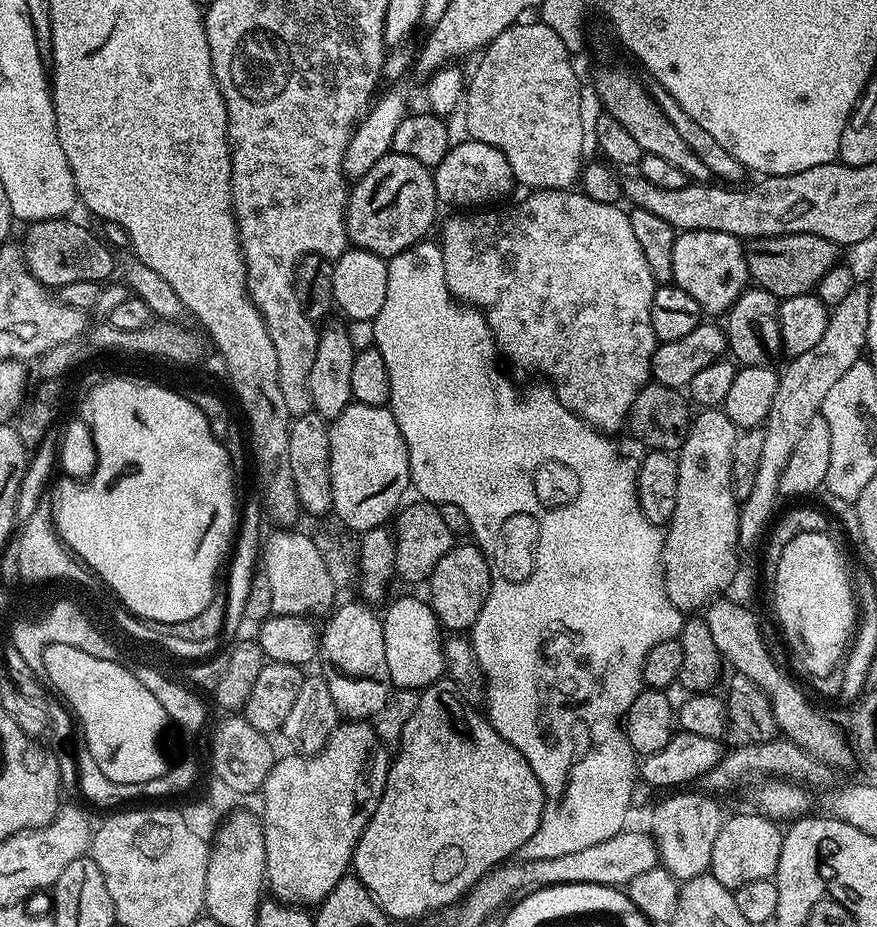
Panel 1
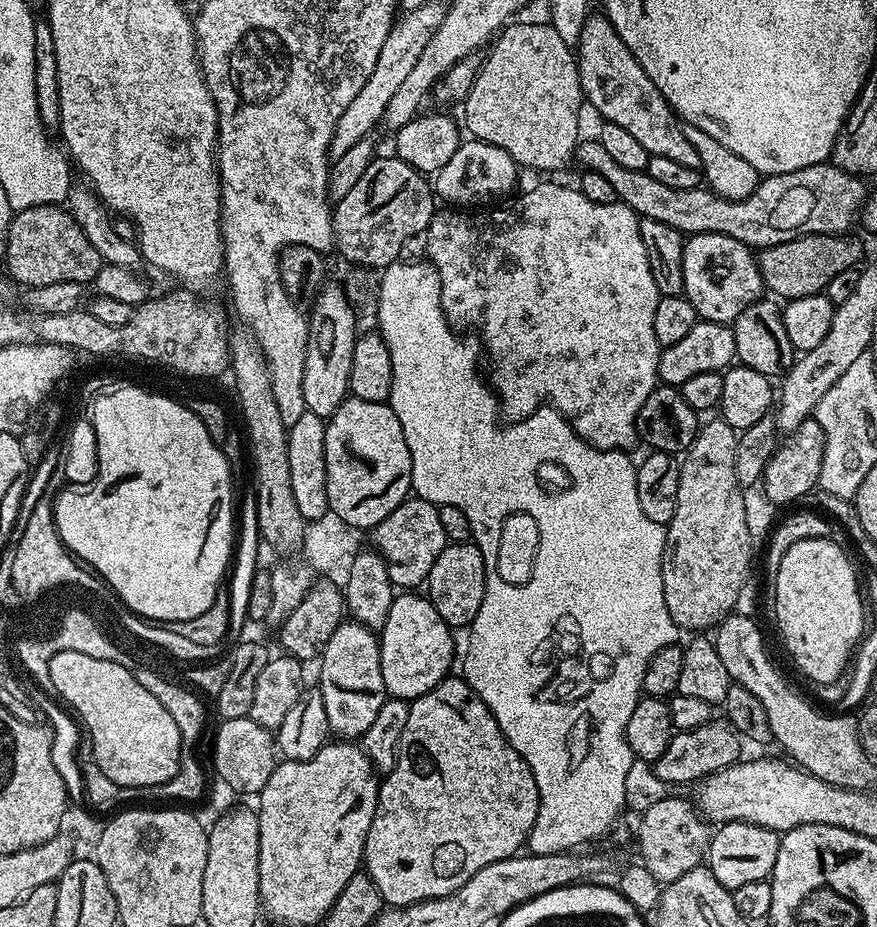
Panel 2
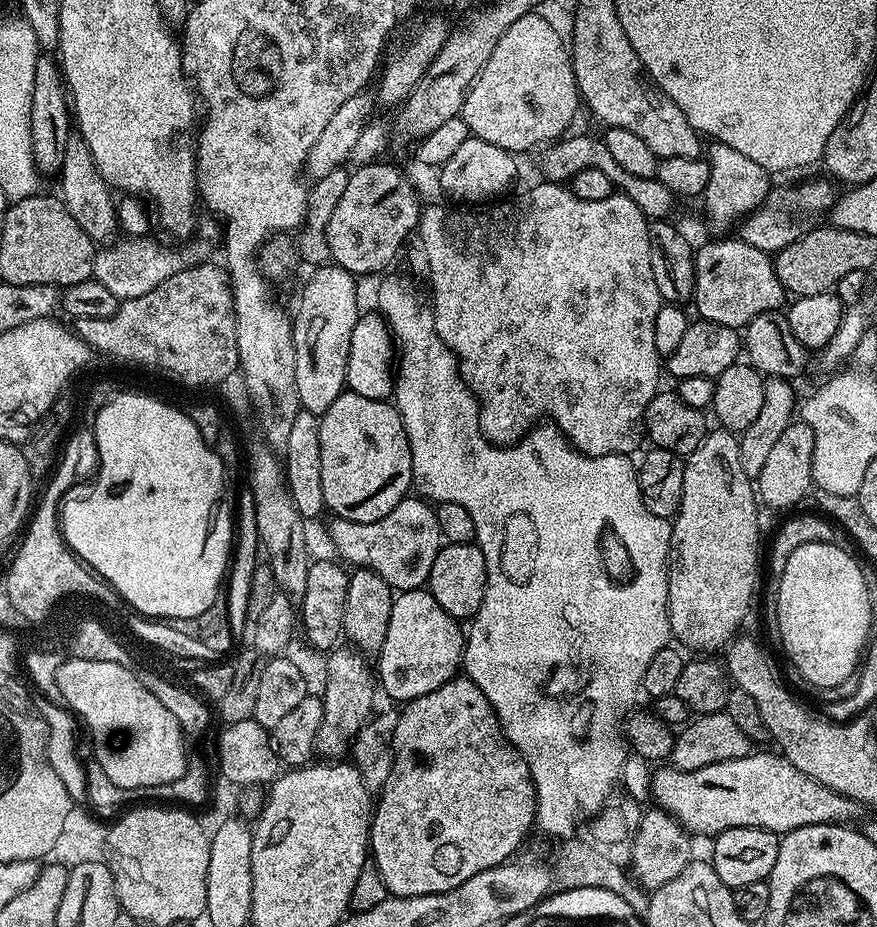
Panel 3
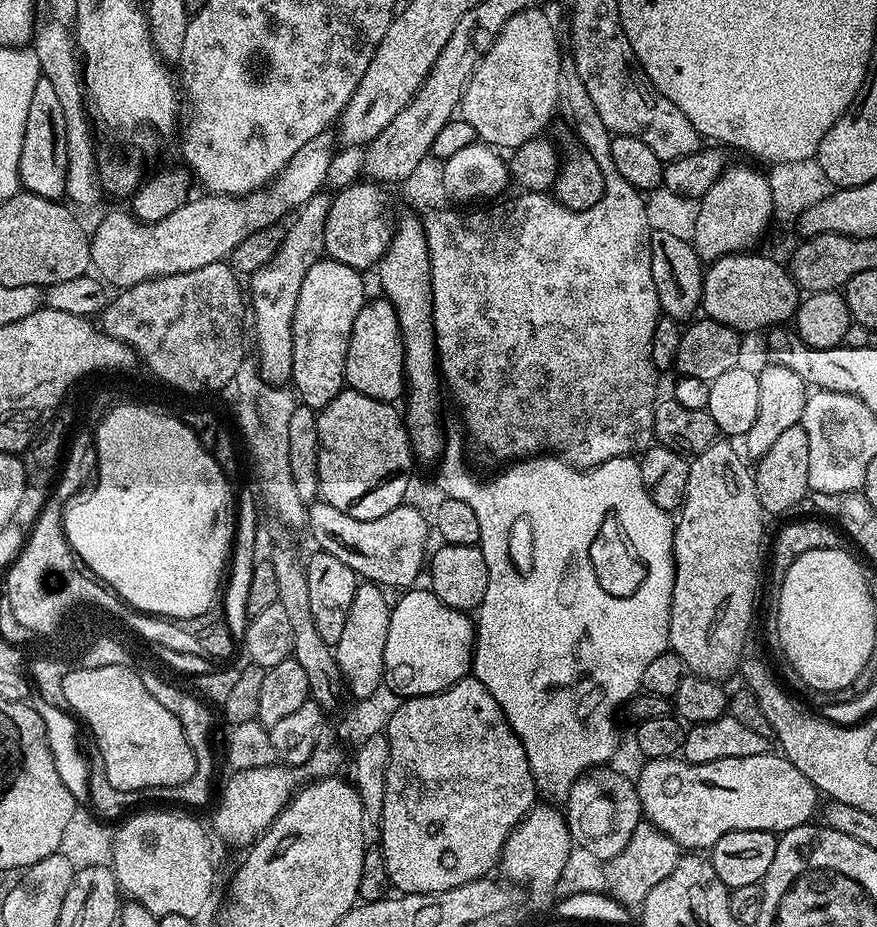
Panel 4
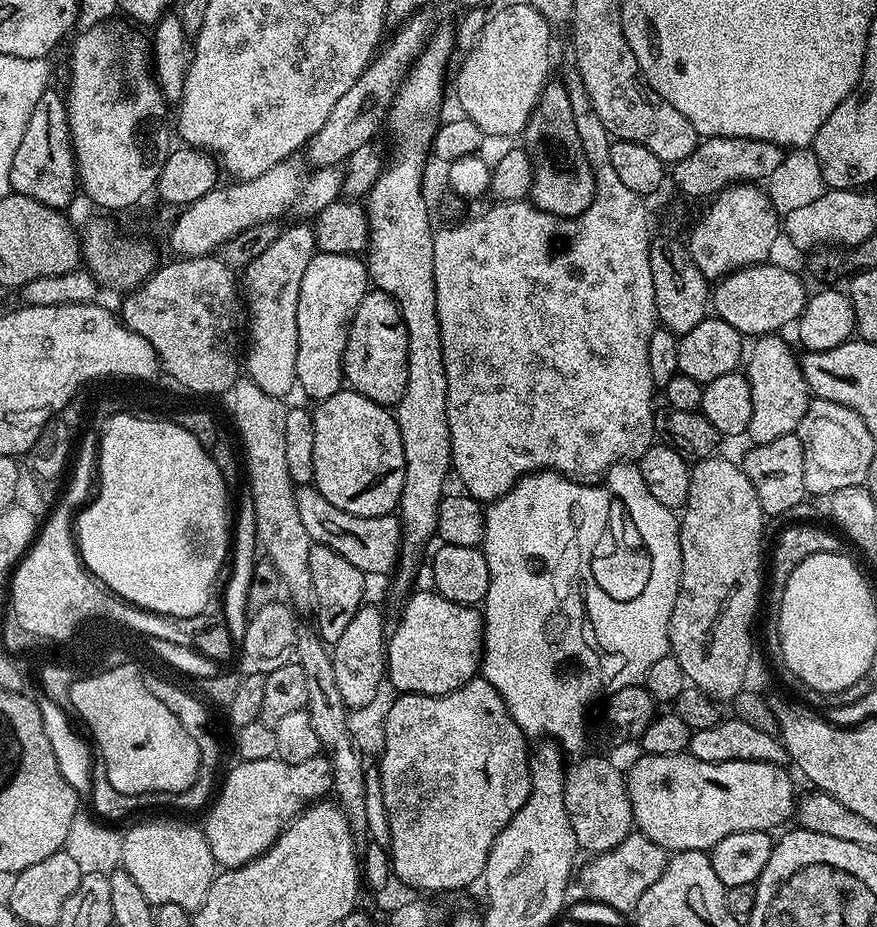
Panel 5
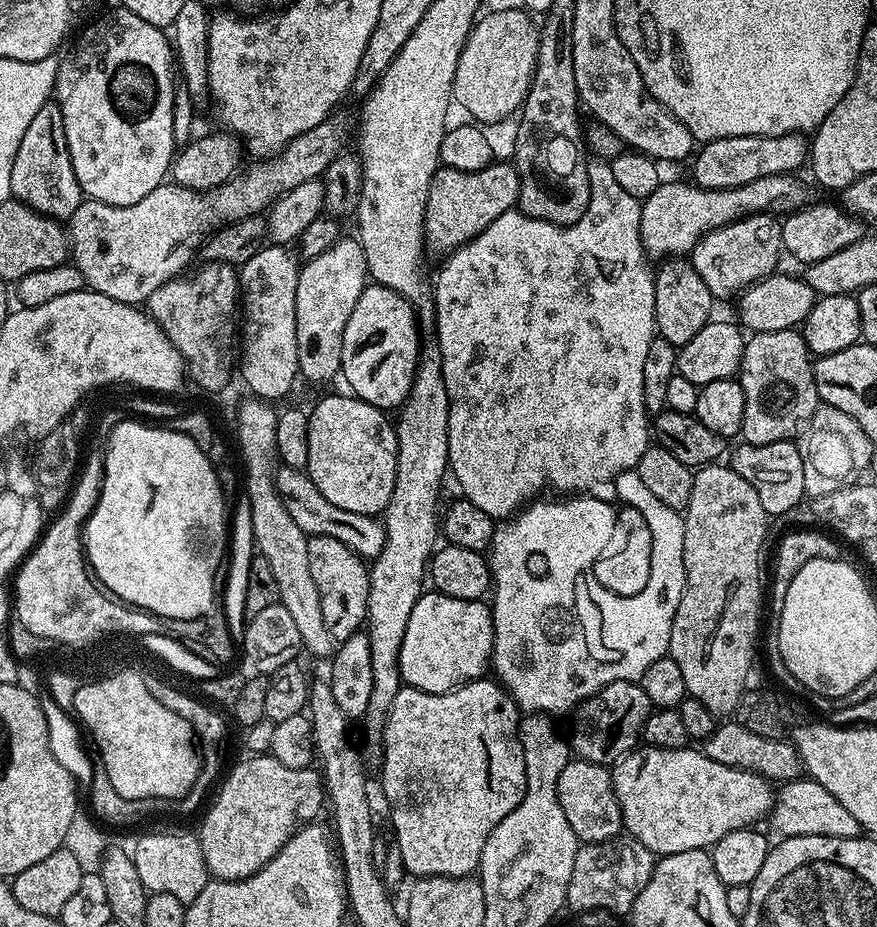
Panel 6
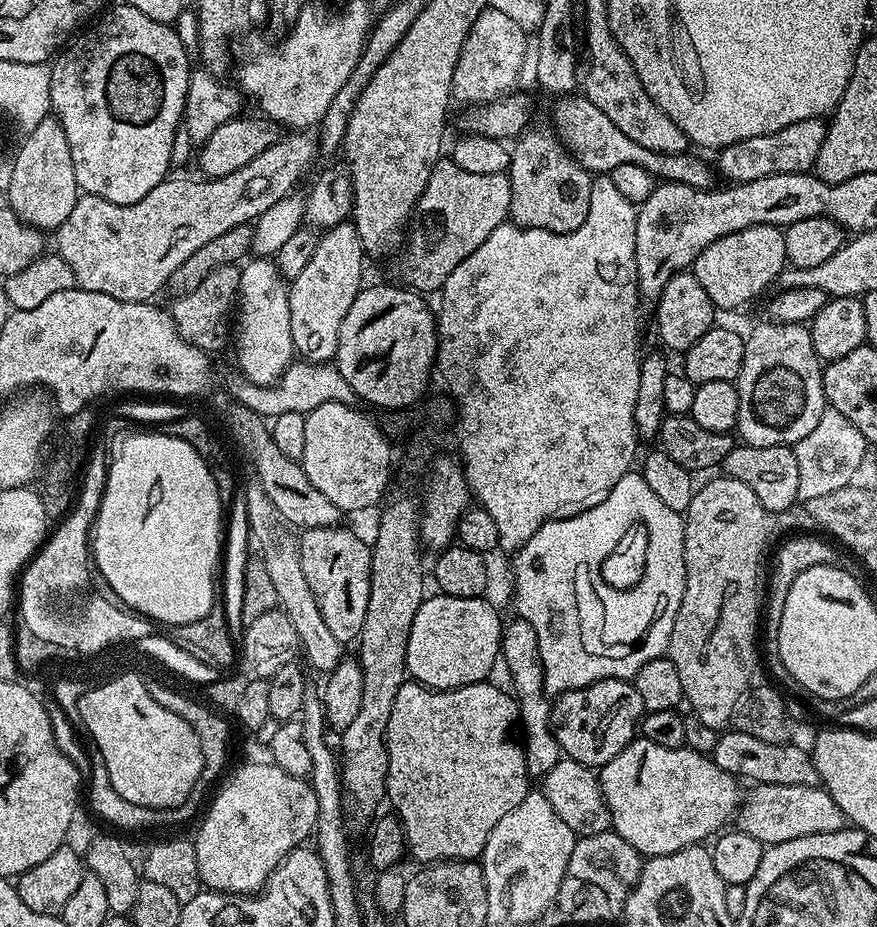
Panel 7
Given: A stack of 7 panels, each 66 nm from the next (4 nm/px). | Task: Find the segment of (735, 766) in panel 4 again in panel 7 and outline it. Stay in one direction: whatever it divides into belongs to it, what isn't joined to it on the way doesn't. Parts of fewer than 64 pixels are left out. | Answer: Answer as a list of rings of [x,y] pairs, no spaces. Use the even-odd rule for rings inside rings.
[[[637,738],[622,750],[622,754],[610,758],[610,762],[599,769],[598,775],[601,794],[609,810],[611,831],[626,838],[626,842],[630,842],[630,846],[634,846],[634,850],[644,858],[674,854],[691,844],[704,842],[707,836],[715,837],[725,827],[723,824],[735,817],[742,803],[737,777],[719,768],[711,755],[695,752],[687,746],[667,748]]]

